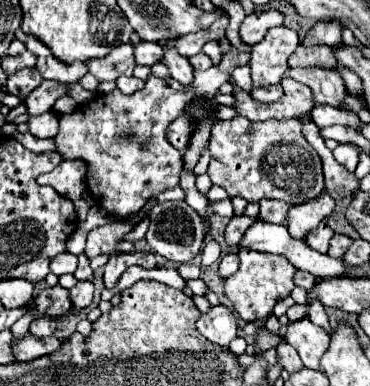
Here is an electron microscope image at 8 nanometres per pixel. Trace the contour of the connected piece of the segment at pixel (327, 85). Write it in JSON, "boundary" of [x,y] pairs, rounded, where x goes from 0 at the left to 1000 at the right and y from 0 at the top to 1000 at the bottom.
{"boundary":[[[778,176],[768,197],[789,197],[795,207],[827,218],[849,238],[854,269],[892,269],[914,275],[935,249],[935,223],[914,181],[870,181],[870,176]]]}

